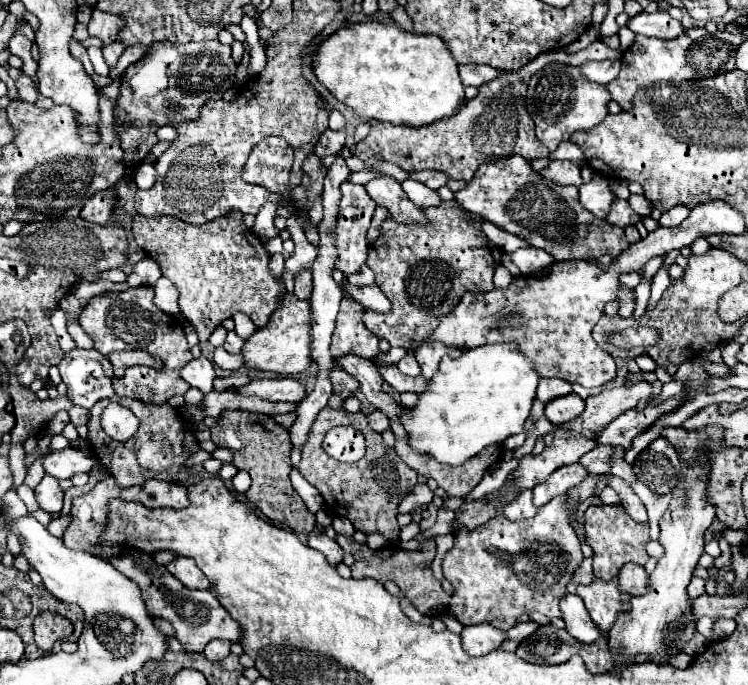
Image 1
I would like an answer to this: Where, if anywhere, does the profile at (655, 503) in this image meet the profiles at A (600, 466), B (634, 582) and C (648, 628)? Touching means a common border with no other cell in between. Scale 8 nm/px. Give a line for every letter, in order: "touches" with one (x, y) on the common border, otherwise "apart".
A: apart
B: apart
C: touches (661, 516)

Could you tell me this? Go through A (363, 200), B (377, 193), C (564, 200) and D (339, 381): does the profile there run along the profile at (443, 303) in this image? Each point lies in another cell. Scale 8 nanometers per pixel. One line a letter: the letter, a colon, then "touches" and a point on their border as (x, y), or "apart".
A: touches (367, 254)
B: touches (413, 222)
C: touches (460, 205)
D: apart

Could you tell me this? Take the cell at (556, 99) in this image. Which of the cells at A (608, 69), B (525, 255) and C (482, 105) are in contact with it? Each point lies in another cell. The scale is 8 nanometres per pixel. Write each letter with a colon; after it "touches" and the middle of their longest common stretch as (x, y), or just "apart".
A: touches (589, 78)
B: apart
C: touches (530, 115)

